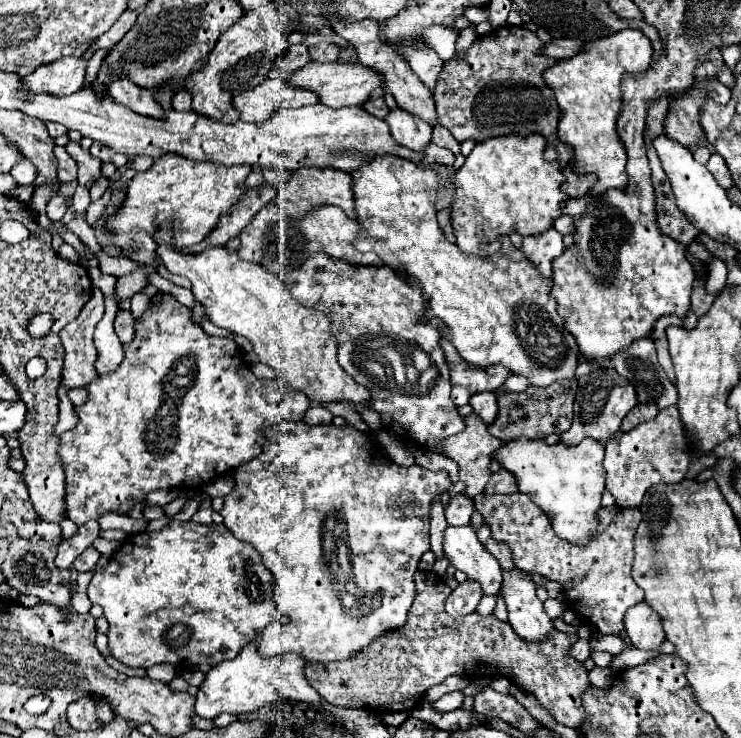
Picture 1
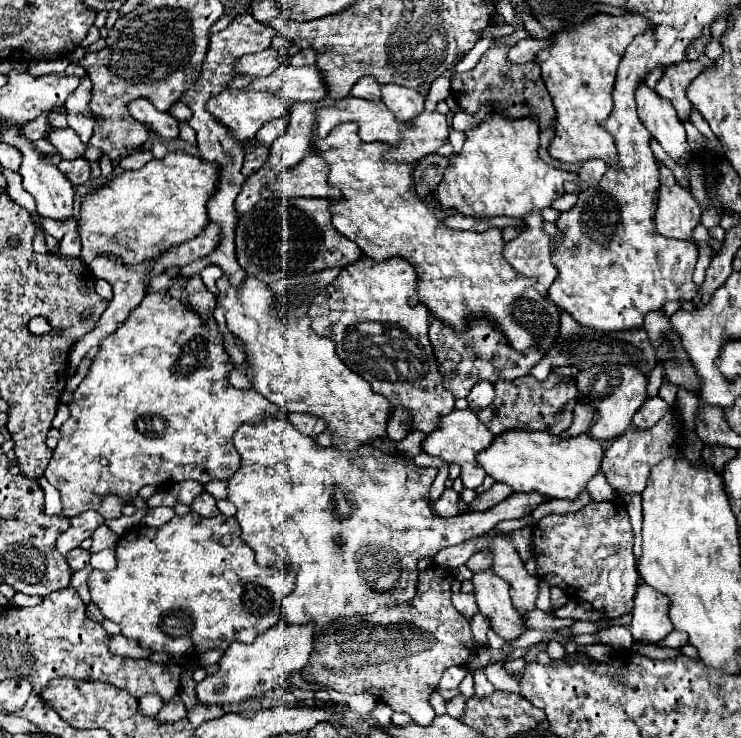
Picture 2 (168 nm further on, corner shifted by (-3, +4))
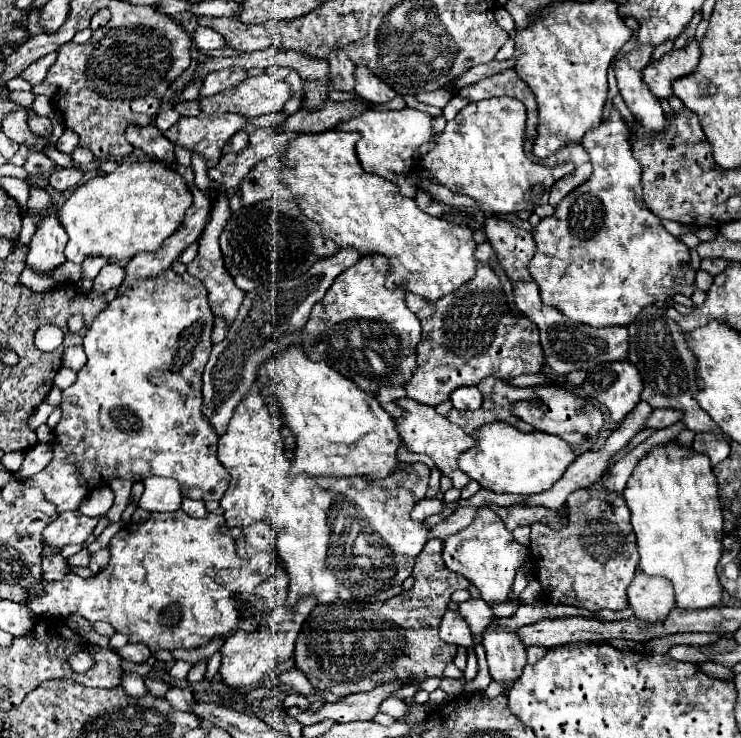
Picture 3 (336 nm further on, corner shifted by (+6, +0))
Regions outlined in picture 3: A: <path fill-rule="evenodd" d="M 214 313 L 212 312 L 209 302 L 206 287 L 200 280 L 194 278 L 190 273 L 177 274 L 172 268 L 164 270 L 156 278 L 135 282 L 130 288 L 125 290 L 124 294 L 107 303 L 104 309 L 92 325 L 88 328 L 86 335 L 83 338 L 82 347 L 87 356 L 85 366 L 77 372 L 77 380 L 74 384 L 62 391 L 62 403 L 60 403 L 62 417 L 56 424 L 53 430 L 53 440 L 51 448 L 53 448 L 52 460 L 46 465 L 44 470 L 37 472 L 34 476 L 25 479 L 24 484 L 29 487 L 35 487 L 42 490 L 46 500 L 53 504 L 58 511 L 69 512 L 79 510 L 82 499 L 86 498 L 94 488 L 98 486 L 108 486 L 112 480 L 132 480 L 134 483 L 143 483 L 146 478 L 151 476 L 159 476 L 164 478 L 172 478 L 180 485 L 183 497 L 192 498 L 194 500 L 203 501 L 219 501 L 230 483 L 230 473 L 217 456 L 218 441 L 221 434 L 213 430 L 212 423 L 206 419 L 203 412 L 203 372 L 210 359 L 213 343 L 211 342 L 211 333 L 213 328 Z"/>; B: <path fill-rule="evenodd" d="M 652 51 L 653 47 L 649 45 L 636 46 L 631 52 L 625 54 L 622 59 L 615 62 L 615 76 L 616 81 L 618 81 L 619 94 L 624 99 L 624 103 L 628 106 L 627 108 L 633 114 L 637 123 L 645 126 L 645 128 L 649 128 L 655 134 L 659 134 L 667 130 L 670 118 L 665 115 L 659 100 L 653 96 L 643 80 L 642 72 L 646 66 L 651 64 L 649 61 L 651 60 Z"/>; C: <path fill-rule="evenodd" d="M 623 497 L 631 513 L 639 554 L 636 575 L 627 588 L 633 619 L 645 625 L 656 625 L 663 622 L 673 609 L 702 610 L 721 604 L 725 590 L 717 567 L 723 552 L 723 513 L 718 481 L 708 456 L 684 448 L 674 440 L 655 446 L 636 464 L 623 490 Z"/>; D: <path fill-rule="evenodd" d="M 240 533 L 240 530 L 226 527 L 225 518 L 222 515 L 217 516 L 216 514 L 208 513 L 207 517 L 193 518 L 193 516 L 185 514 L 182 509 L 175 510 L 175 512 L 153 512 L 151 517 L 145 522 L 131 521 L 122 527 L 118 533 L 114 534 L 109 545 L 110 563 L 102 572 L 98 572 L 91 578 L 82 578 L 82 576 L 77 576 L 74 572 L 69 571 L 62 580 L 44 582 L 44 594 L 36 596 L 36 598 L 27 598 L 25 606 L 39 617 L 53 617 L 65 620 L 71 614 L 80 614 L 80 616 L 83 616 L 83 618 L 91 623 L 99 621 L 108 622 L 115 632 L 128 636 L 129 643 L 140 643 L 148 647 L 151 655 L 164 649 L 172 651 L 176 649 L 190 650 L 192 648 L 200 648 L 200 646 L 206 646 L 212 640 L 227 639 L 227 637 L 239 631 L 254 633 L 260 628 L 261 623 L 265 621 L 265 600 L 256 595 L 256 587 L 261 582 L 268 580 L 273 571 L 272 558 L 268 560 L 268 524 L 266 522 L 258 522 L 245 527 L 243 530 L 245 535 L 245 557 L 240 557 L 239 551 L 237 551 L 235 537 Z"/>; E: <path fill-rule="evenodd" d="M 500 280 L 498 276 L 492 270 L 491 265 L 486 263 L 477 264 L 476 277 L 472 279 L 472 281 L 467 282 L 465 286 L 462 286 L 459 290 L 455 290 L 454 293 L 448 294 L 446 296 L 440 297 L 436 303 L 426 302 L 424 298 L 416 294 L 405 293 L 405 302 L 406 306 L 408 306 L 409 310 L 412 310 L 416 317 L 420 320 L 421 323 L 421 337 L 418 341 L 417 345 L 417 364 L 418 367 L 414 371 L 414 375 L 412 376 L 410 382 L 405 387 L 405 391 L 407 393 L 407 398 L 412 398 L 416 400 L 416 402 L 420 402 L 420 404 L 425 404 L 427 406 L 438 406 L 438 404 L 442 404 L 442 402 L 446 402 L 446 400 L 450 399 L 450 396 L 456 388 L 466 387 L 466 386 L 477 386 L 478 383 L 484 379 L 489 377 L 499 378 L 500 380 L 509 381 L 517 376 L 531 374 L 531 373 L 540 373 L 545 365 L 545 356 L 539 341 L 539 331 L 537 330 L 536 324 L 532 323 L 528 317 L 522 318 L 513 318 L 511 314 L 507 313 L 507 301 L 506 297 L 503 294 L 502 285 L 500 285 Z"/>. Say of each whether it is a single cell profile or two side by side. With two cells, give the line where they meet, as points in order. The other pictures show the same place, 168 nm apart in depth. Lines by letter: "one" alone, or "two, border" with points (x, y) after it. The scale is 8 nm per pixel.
A: one
B: one
C: two, border (638, 569), (648, 575), (663, 576), (671, 583), (675, 608)
D: one
E: one

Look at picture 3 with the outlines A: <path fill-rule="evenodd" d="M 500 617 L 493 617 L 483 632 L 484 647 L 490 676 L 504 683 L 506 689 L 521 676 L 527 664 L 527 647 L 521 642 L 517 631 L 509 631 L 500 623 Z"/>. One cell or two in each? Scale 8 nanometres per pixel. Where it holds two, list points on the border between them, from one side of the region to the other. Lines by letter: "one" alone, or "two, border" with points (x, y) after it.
A: one

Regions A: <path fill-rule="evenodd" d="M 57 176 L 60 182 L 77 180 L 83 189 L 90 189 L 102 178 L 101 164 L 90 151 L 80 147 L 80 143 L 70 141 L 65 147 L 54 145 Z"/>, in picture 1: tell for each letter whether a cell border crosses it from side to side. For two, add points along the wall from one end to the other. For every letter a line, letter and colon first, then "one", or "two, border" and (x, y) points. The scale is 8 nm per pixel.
A: two, border (65, 146), (65, 149), (75, 159), (77, 179)

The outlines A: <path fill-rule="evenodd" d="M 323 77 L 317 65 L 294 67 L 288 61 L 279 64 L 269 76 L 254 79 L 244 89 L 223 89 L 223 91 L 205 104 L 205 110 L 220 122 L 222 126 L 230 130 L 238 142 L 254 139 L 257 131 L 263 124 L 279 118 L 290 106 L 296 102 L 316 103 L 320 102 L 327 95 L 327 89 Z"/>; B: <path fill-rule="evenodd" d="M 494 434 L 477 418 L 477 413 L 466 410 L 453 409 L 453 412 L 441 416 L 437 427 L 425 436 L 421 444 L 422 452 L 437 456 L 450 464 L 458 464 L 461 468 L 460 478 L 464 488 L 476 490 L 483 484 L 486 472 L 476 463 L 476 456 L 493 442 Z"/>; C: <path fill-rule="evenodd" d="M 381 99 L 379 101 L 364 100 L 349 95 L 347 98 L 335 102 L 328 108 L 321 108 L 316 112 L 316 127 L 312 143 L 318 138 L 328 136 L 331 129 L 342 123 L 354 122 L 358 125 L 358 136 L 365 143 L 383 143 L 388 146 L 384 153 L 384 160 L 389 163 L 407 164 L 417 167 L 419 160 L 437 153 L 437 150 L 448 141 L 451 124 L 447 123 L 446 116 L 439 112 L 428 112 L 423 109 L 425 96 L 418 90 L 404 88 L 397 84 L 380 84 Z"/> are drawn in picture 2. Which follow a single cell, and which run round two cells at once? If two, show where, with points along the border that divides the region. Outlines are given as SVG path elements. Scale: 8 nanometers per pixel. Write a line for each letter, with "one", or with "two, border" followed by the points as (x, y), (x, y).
A: two, border (243, 89), (254, 92), (259, 90), (261, 92), (271, 92), (282, 100), (293, 103)
B: one
C: two, border (381, 99), (380, 101), (401, 121), (410, 121), (424, 109)

